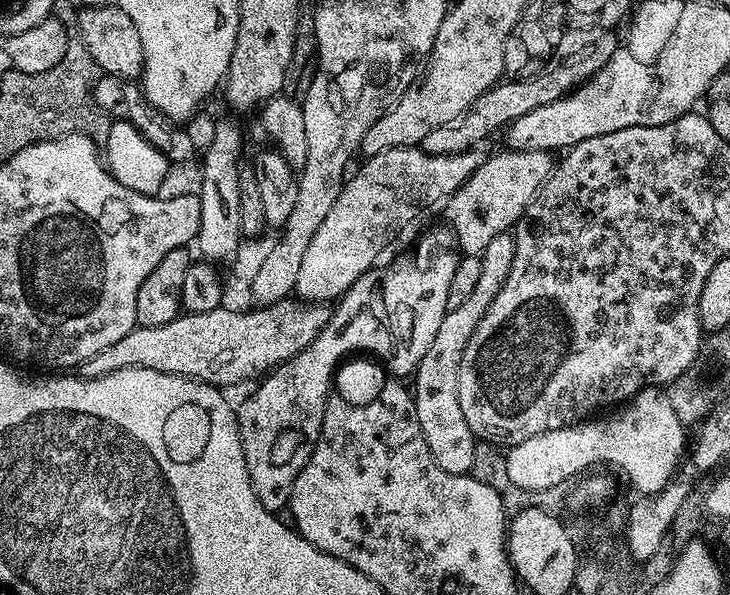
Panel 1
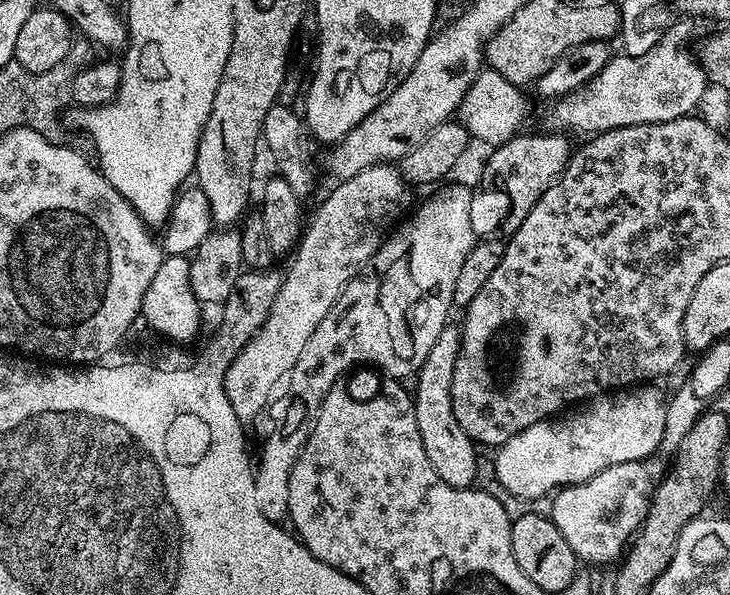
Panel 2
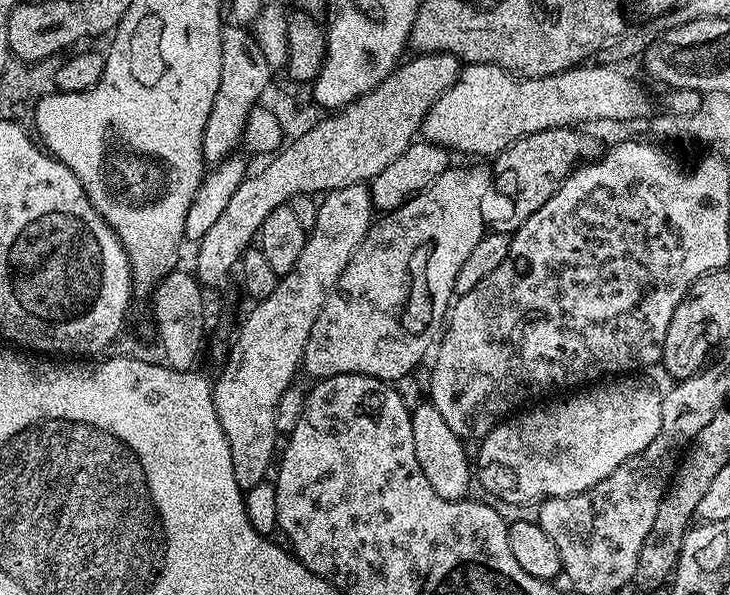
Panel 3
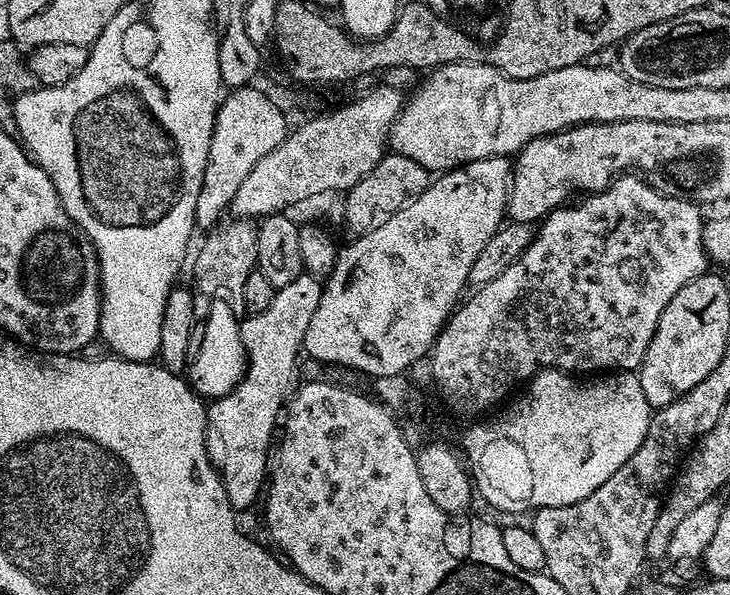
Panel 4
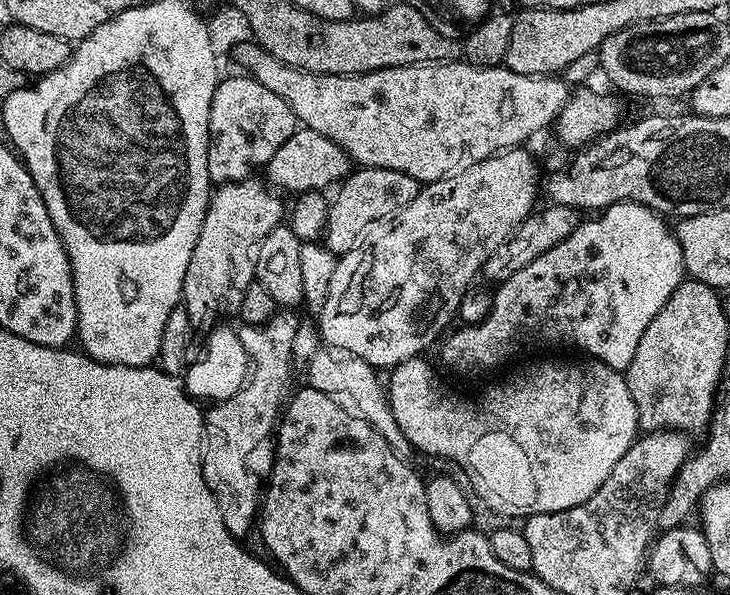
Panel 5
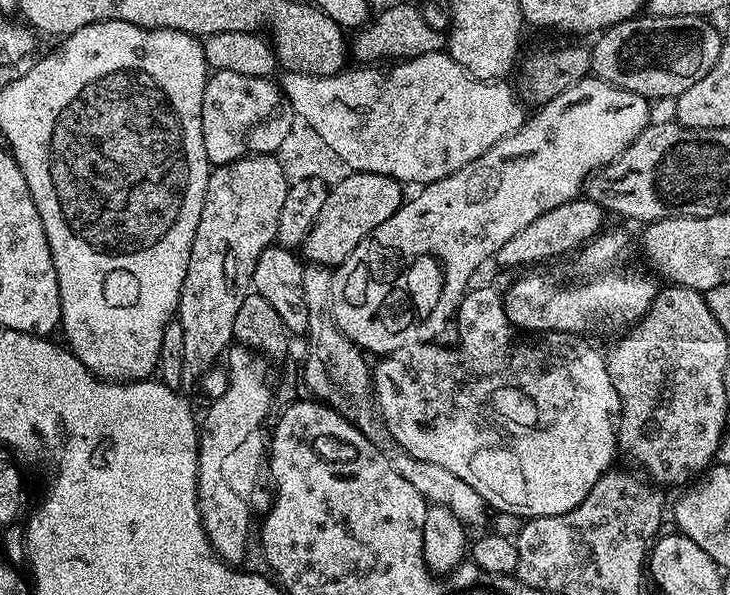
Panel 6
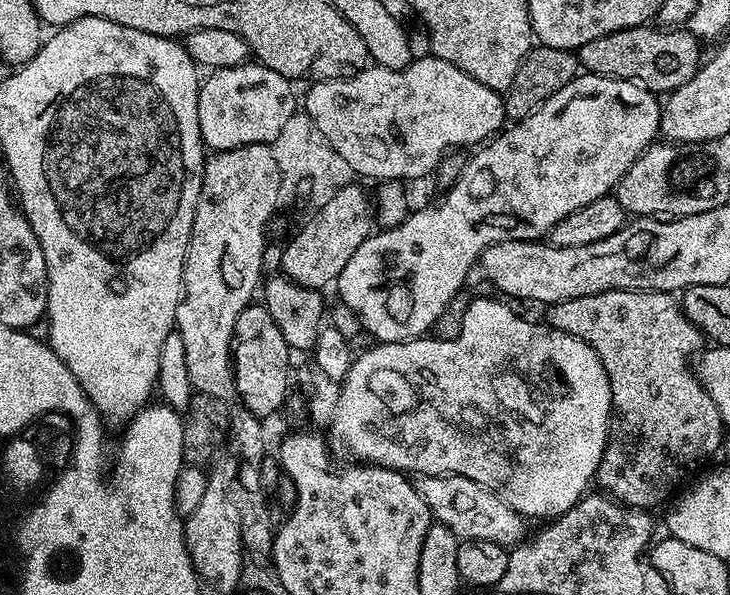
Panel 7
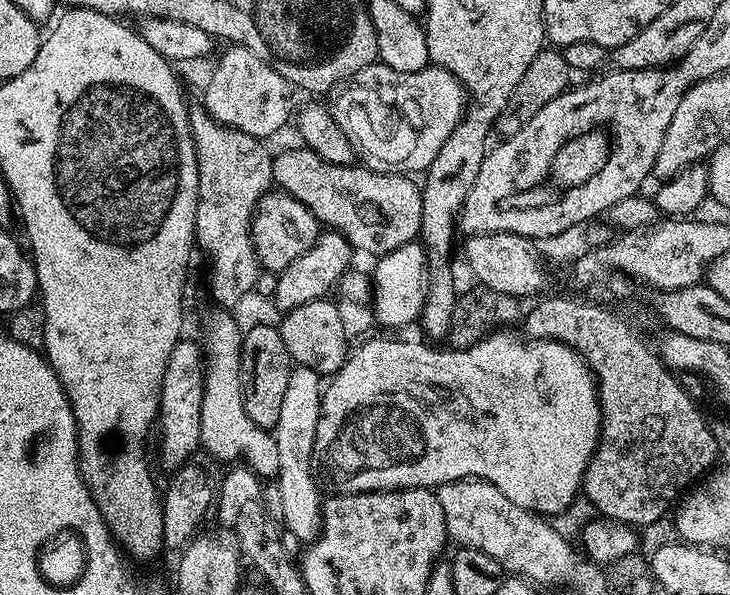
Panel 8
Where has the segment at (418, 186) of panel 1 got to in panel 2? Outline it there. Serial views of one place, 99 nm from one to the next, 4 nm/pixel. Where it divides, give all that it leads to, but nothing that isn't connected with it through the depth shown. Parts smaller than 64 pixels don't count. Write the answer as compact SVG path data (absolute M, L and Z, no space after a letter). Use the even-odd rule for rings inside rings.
M392 164L364 168L362 174L354 174L354 178L346 178L335 186L337 188L317 206L312 220L310 216L307 221L291 257L292 265L288 273L283 273L278 298L274 298L274 306L270 306L270 314L266 314L266 322L262 322L250 342L242 346L224 375L224 393L242 422L259 417L267 409L277 391L276 383L279 380L281 383L294 362L298 362L302 346L306 346L310 334L318 330L318 322L330 314L345 286L380 249L389 229L413 207L413 189L399 167Z

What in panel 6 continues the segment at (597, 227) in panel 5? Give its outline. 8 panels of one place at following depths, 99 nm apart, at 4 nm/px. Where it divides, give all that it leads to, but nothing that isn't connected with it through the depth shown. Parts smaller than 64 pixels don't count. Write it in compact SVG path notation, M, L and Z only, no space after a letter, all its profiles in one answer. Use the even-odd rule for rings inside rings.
M601 231L575 253L576 272L581 280L556 288L552 276L524 276L509 286L508 292L503 293L504 309L513 328L525 328L531 334L570 332L589 337L616 336L647 314L658 291L657 281L647 271L627 272L620 268L631 254L632 244L626 233L608 231Z

